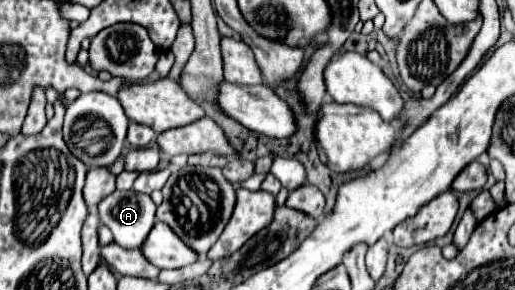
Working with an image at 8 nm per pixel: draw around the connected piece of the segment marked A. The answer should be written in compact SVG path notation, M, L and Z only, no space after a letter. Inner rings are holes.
M115 190L99 202L101 222L113 232L115 244L127 250L141 250L151 228L157 222L155 202L135 190Z

